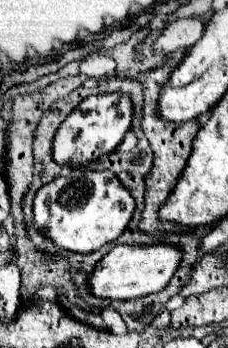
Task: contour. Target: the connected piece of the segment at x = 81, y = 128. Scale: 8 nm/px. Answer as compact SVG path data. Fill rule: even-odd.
M105 93L105 95L91 95L87 97L71 115L61 123L55 141L53 141L53 159L63 165L89 165L99 157L117 149L123 141L127 129L133 121L133 101L127 93Z

